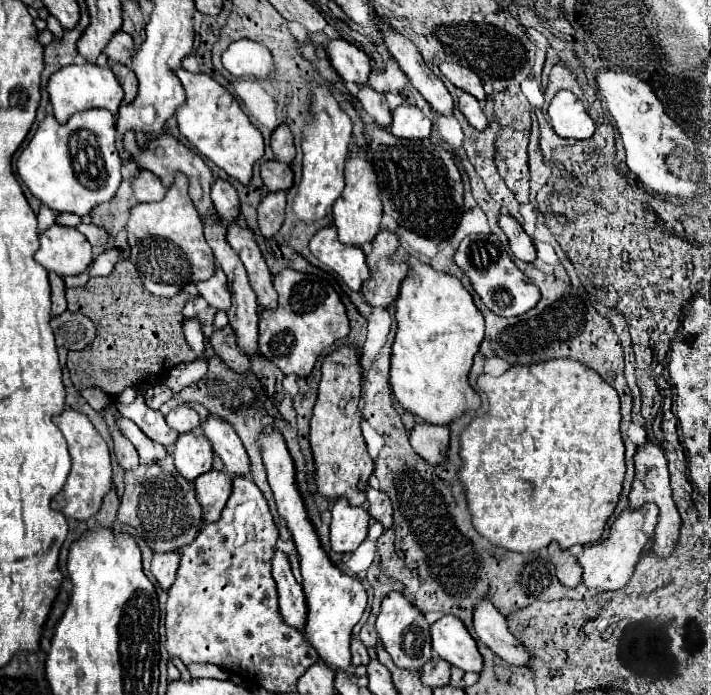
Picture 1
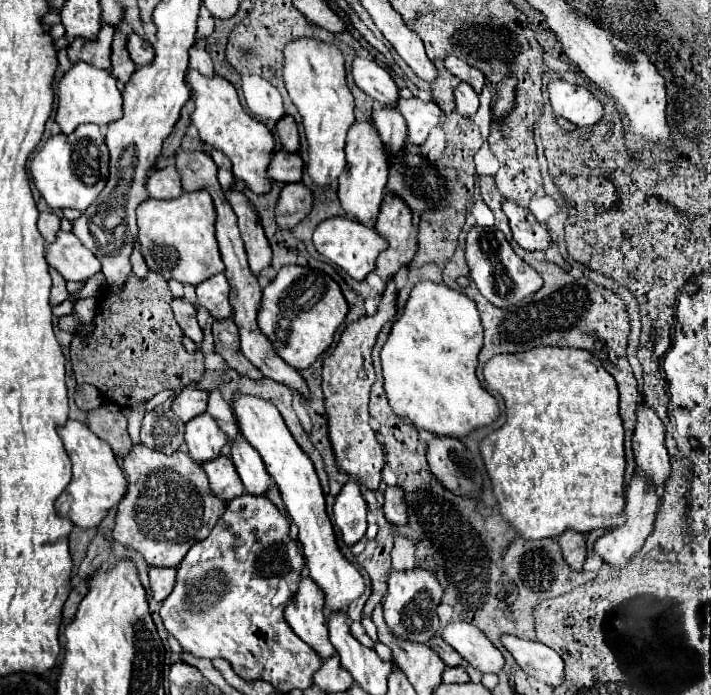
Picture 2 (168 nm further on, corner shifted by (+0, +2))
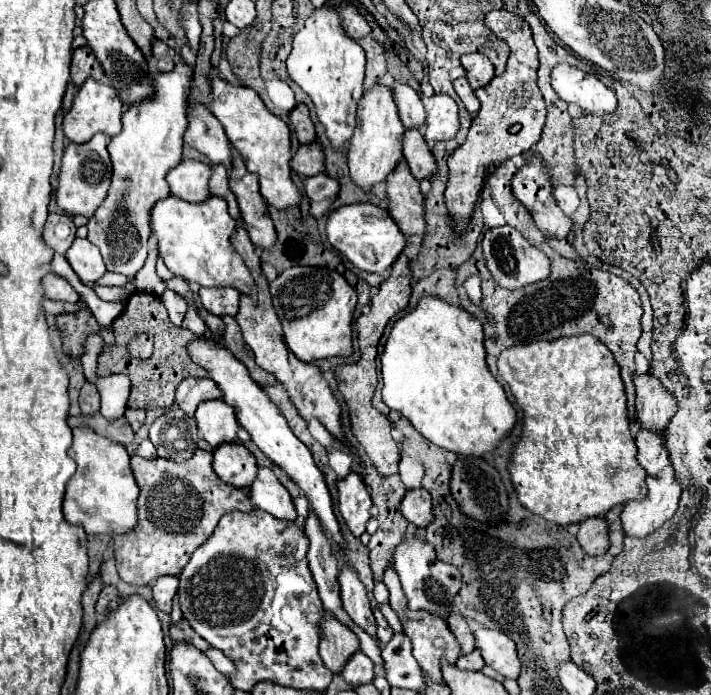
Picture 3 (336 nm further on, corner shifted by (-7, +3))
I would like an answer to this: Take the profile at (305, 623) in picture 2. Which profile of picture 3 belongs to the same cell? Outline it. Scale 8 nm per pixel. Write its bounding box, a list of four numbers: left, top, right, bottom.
[320,612,358,674]

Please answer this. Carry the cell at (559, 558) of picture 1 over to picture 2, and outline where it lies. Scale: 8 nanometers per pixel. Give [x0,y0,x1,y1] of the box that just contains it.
[557,531,587,571]

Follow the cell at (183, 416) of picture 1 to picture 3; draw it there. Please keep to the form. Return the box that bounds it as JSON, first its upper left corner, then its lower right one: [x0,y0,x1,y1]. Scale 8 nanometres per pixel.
[176,378,220,416]

